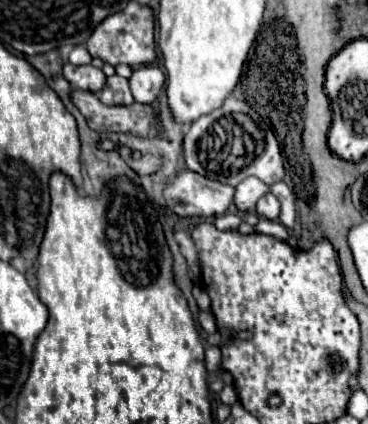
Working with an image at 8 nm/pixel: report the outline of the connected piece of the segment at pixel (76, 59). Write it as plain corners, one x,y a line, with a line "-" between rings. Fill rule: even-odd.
77,45
71,53
69,53
69,61
73,65
89,65
91,63
91,55
89,51
85,49
85,45

